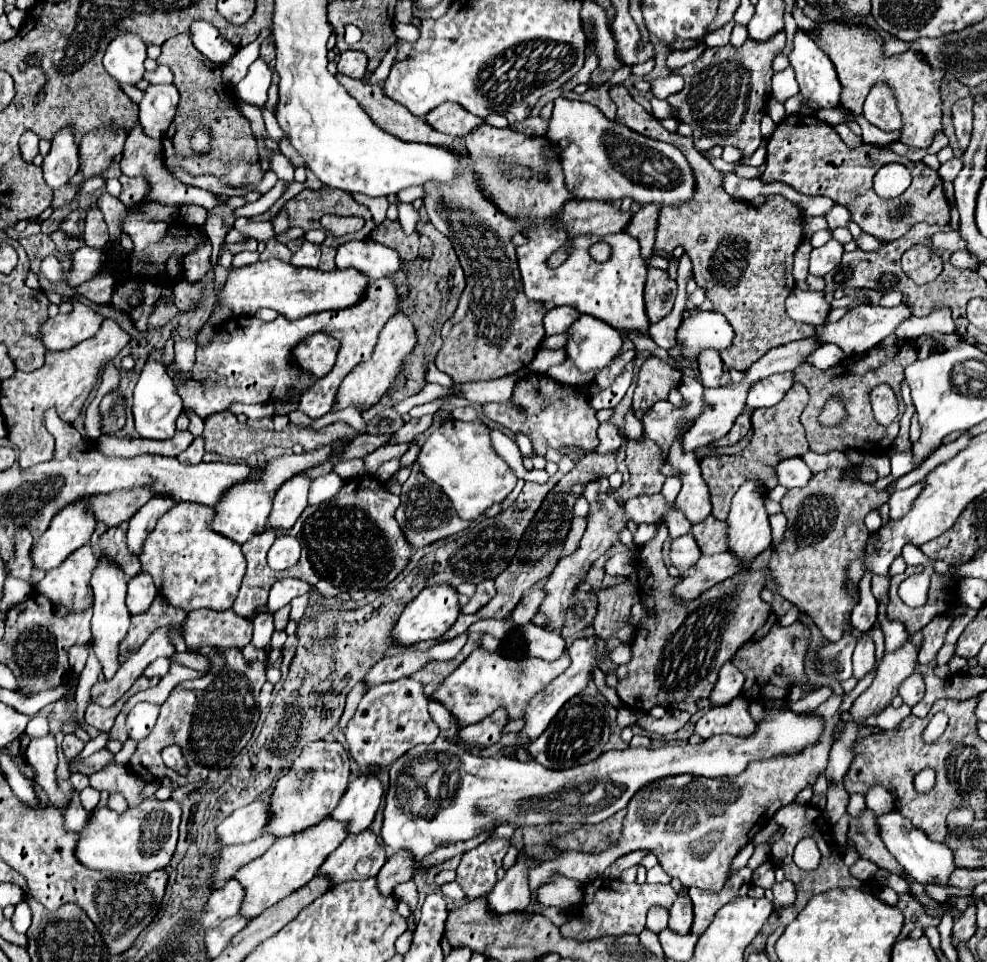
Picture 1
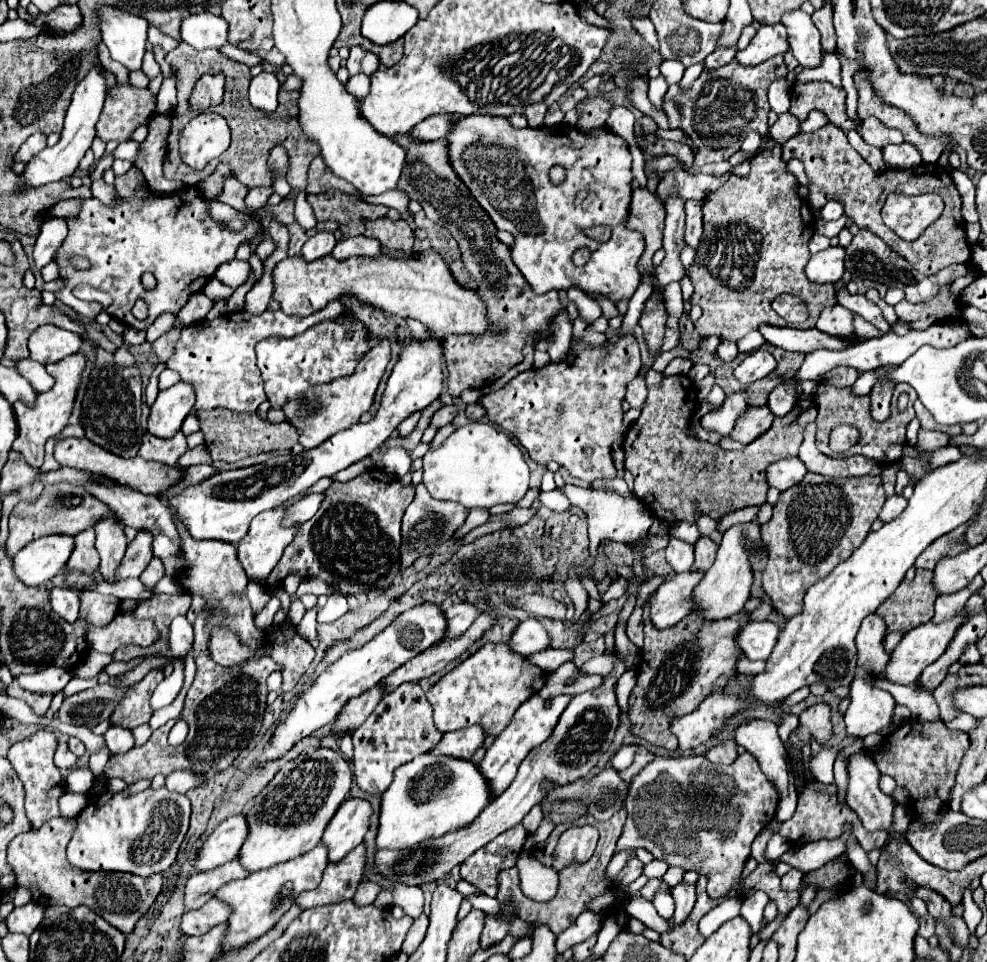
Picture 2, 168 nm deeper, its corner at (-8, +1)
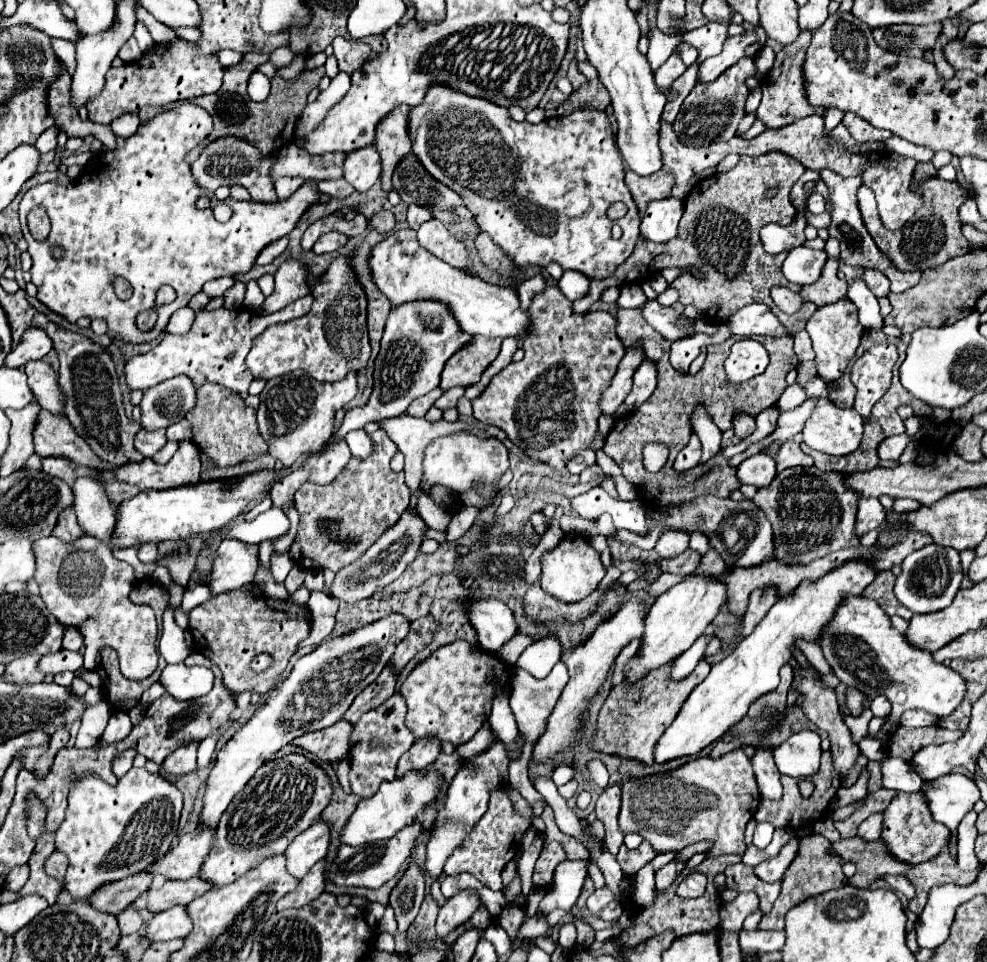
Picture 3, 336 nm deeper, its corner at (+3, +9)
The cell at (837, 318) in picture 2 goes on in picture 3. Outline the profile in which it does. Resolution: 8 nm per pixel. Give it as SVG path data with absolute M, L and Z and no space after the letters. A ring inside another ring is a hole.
M842 298L834 304L826 304L820 306L814 316L810 318L810 322L806 324L806 330L812 338L812 346L816 352L816 372L822 380L830 382L830 380L838 380L842 376L842 372L846 370L850 358L856 354L856 348L860 344L860 338L864 334L862 324L858 322L858 308L848 300Z

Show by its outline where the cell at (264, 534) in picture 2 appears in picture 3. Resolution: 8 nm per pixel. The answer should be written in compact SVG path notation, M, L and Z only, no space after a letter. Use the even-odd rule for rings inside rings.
M222 540L214 554L210 578L206 586L212 596L228 590L238 590L240 586L254 580L258 566L258 546L244 544L240 540Z

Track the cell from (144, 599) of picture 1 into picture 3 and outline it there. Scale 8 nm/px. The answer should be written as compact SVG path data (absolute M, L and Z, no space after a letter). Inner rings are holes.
M142 544L138 548L138 558L148 564L148 562L156 562L158 560L158 546L156 544Z

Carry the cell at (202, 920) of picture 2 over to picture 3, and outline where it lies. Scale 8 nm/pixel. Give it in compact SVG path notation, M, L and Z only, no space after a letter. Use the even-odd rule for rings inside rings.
M170 908L160 914L154 914L154 918L146 924L146 938L150 942L186 938L190 934L190 928L192 922L186 914L186 908Z

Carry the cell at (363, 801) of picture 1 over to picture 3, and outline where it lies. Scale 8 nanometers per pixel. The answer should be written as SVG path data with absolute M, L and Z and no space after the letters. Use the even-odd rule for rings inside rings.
M318 820L306 832L302 832L302 836L298 836L290 848L286 848L286 870L300 880L318 860L326 856L328 842L330 830L322 820Z

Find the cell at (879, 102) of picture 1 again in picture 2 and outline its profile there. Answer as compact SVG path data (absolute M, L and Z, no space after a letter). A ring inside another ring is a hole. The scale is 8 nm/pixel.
M869 116L869 118L863 120L863 126L861 126L859 134L867 144L873 144L877 148L883 148L887 144L901 144L903 142L903 134L899 130L887 128L875 116Z

